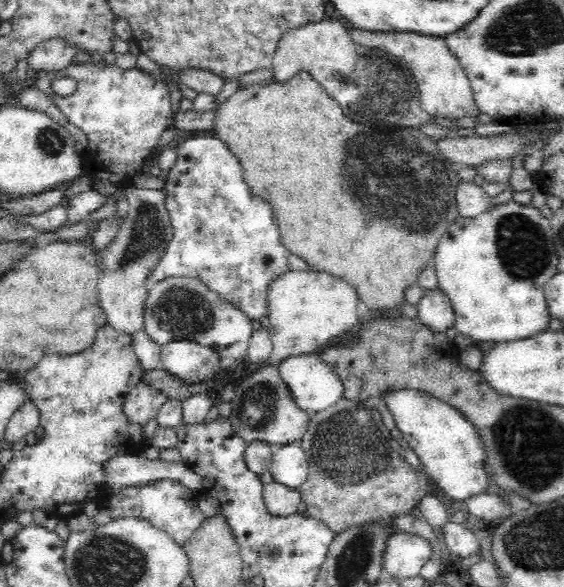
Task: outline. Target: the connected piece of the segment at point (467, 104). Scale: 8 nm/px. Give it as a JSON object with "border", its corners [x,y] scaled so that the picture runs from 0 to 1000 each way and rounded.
{"border":[[[624,51],[622,61],[624,70],[642,78],[681,82],[691,92],[699,92],[691,101],[706,97],[716,104],[741,141],[746,182],[775,206],[785,201],[812,204],[812,201],[851,194],[828,126],[793,80],[787,63],[720,58],[720,55],[652,55],[652,51]]]}

